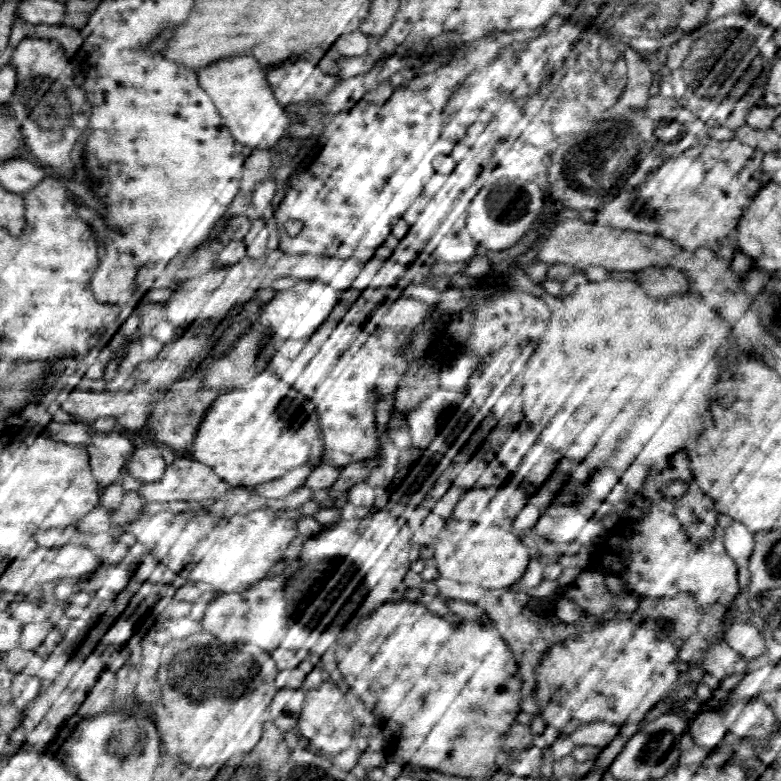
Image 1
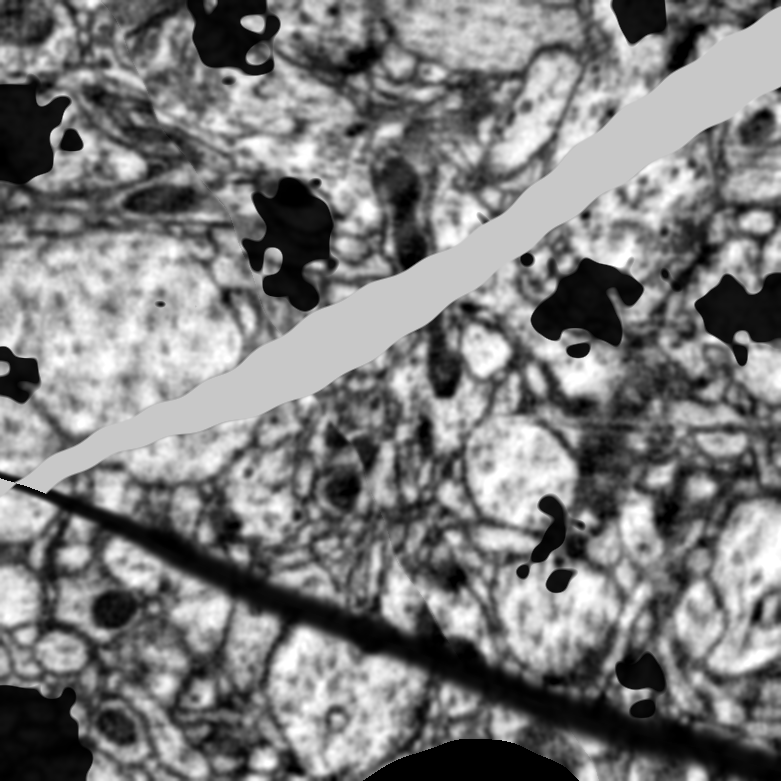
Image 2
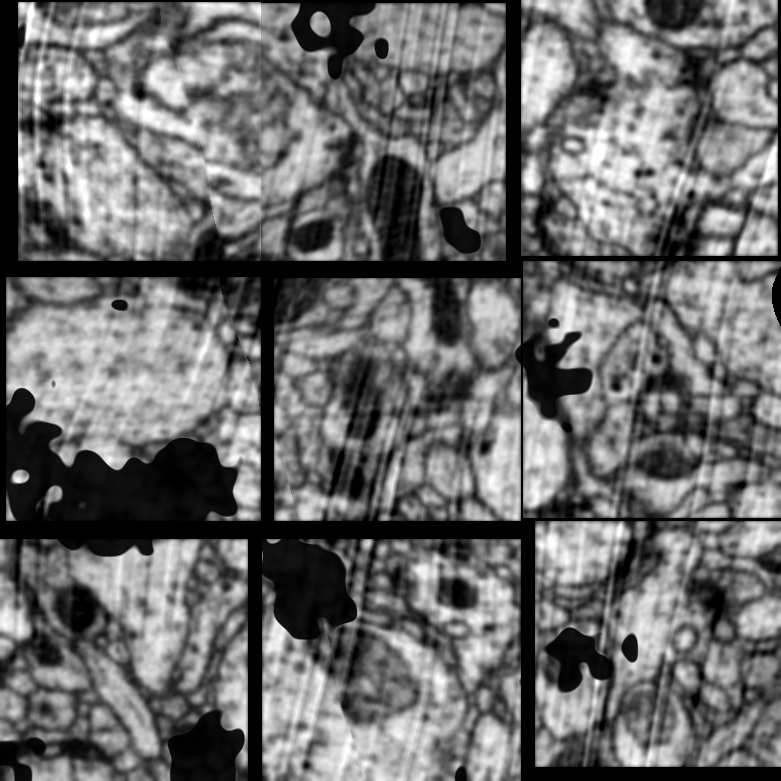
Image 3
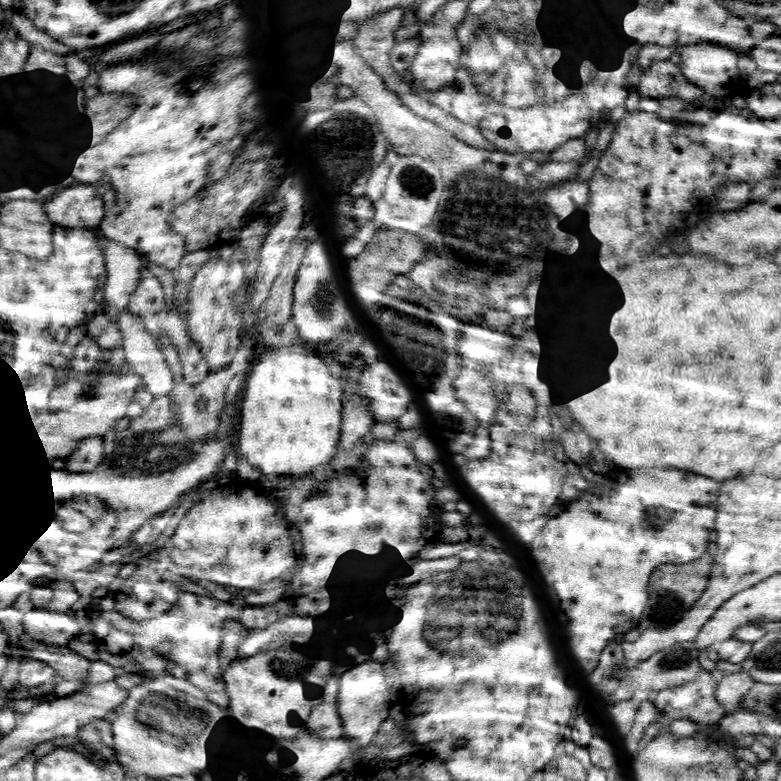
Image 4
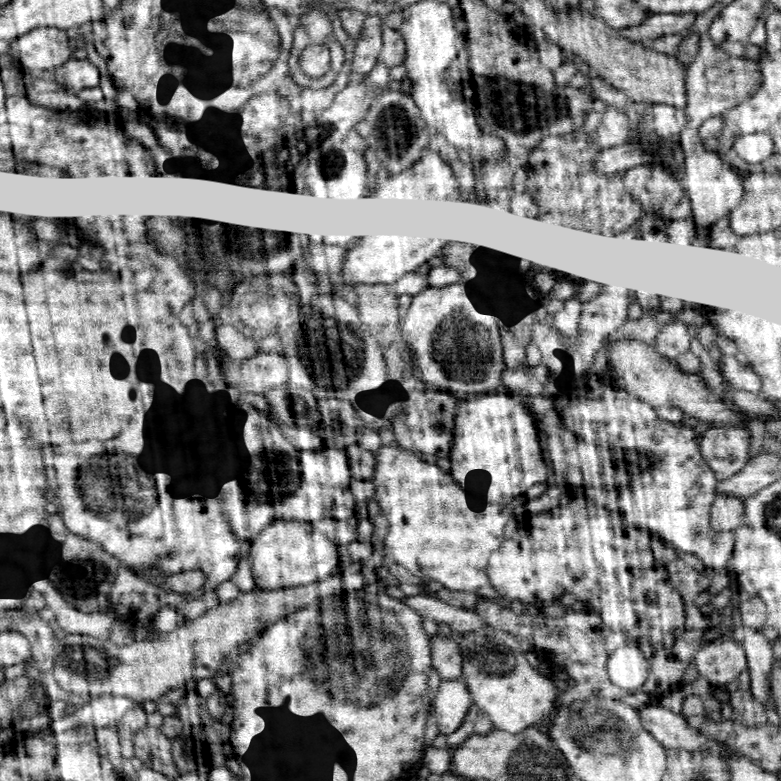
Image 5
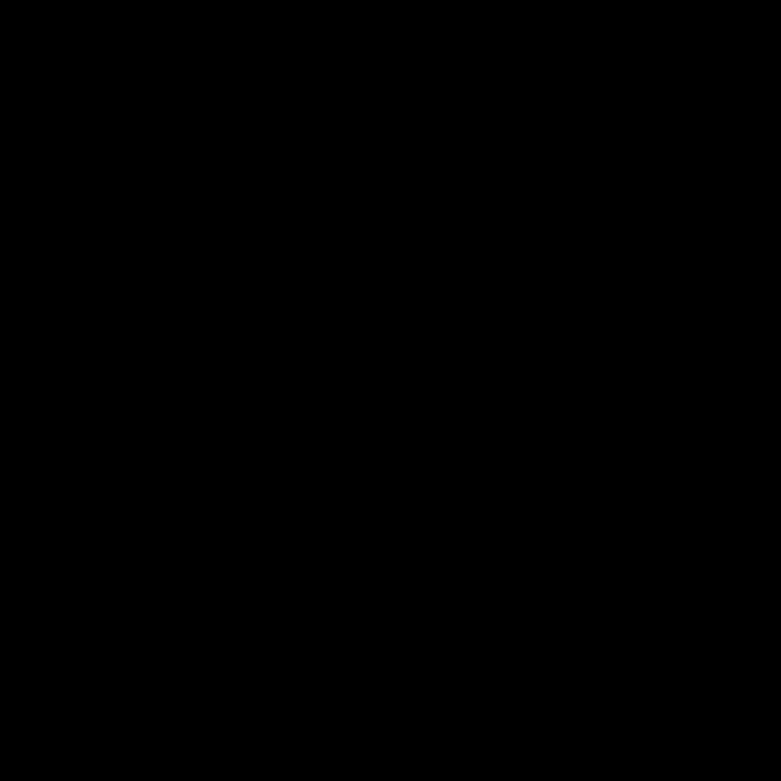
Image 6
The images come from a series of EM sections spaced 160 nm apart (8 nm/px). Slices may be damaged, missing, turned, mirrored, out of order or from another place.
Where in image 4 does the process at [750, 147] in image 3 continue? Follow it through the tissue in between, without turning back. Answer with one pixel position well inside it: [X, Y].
[107, 111]

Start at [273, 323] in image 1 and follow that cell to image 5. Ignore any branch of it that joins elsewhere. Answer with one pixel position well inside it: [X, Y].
[453, 335]

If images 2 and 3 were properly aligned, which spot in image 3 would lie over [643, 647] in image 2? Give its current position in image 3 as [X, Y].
[667, 545]

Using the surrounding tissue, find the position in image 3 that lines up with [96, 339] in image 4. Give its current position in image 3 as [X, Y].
[695, 359]

